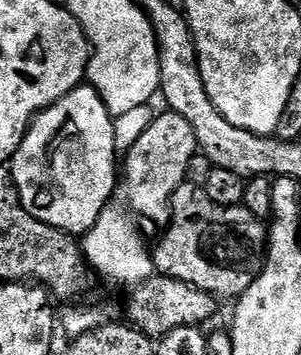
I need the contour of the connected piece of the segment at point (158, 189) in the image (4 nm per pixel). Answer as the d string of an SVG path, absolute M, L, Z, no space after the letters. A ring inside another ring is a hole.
M165 110L163 114L153 118L146 133L142 133L142 137L138 137L138 141L126 153L125 159L128 160L122 163L122 182L118 191L121 196L124 194L128 202L127 210L141 220L164 221L169 218L172 194L186 182L186 167L198 152L190 121L186 121L186 117L178 117L178 113L173 111Z

